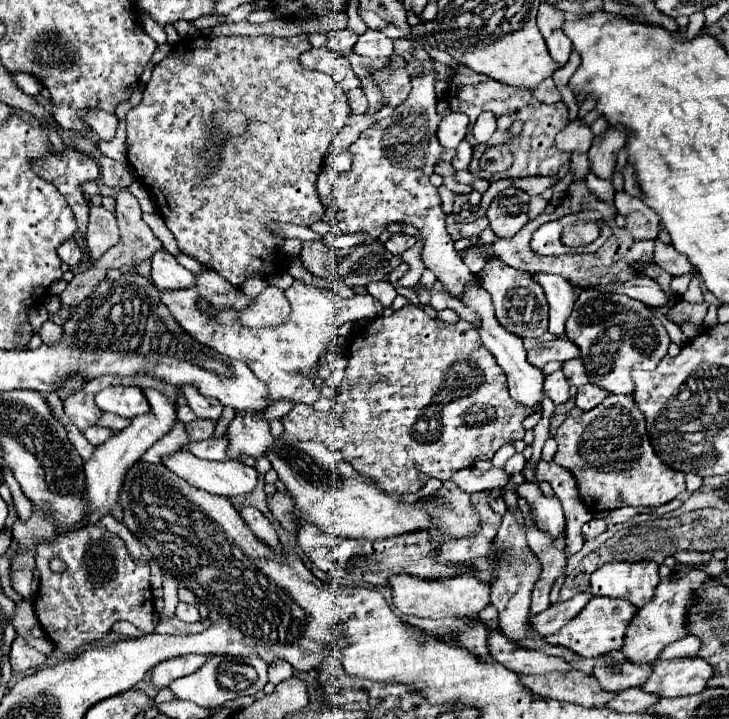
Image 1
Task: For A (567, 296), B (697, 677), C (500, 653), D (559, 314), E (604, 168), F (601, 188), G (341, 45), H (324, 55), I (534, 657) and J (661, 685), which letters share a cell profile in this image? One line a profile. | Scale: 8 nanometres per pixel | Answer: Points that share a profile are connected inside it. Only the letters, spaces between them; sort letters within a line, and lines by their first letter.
A D
B J
C I
E
F
G
H

